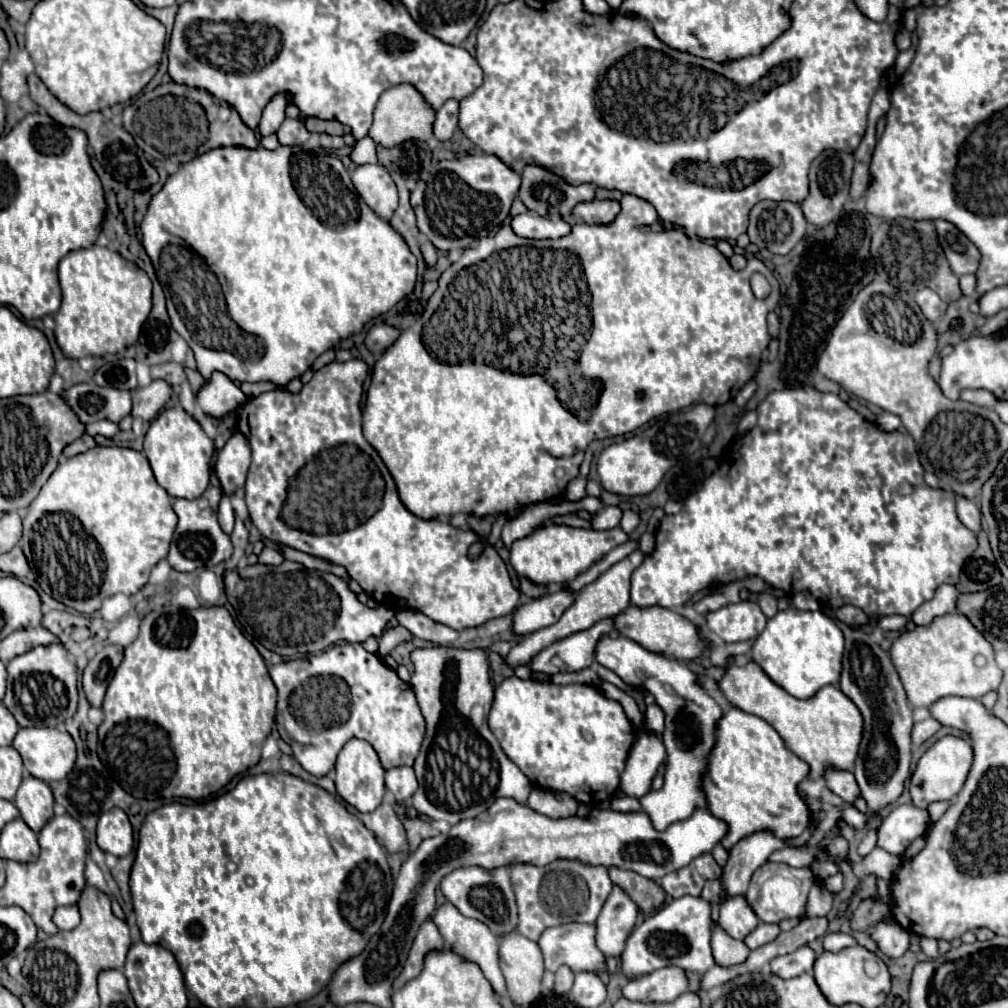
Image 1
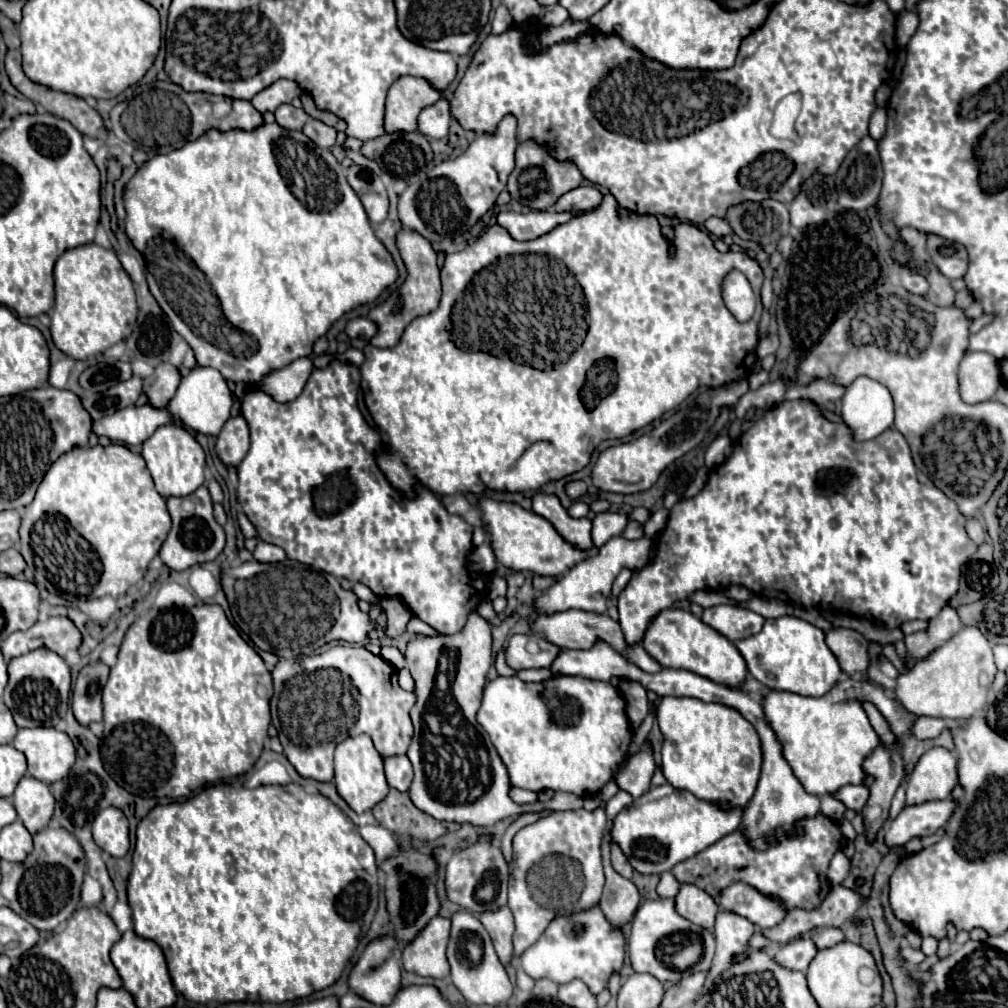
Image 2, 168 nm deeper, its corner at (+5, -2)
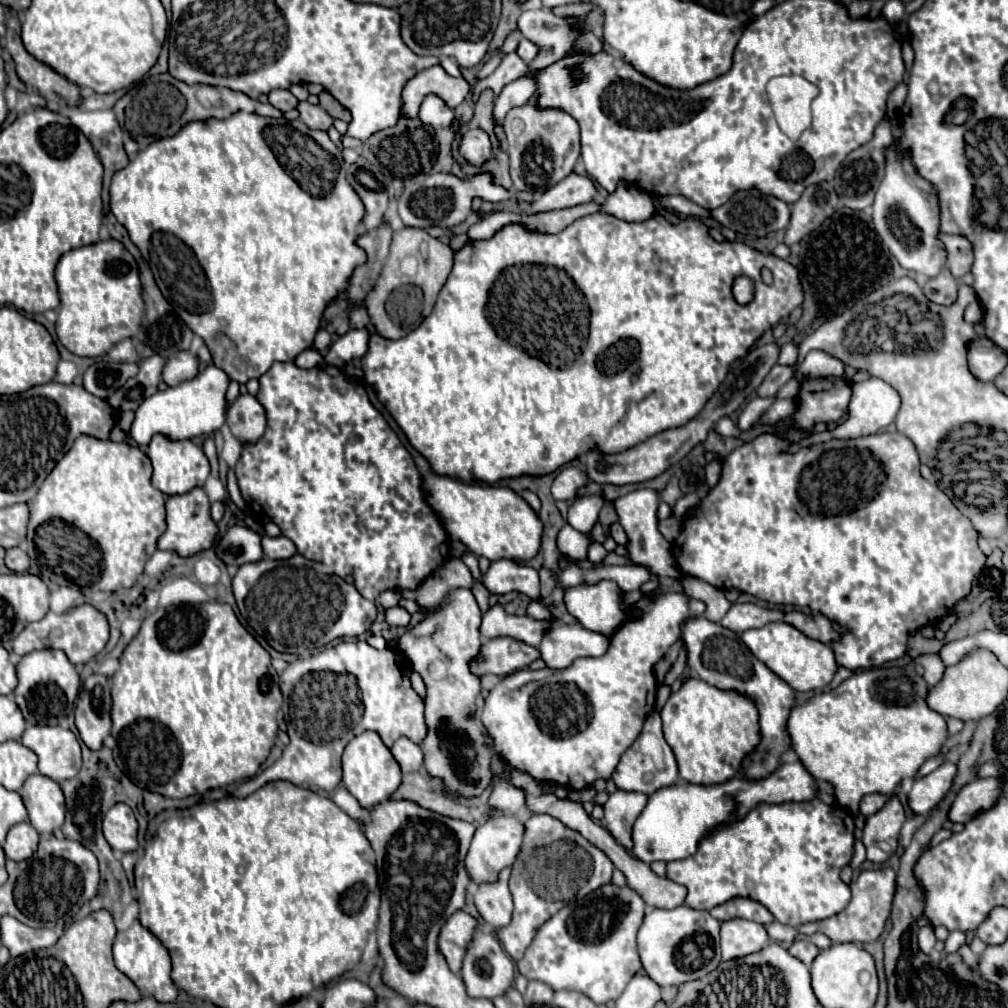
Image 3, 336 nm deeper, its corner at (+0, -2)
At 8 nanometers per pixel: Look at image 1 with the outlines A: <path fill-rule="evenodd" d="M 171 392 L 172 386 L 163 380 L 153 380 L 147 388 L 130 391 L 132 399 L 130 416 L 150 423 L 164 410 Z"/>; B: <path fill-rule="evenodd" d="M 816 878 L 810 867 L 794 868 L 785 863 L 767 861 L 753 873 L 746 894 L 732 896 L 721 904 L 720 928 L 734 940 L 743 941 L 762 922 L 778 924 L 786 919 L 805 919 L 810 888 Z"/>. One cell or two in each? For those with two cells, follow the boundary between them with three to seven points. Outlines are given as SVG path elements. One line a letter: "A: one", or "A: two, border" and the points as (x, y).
A: one
B: two, border (744, 894), (749, 906), (760, 920)

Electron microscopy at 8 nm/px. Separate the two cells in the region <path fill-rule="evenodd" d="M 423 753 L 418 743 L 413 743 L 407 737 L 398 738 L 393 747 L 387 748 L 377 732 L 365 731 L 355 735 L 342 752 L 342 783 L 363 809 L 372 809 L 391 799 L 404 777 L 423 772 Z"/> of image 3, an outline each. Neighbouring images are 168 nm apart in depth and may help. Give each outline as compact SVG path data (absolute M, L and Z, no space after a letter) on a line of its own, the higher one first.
M365 731L355 735L342 752L342 783L363 809L372 809L391 799L403 781L399 764L393 758L390 748L383 744L377 732Z
M401 737L395 741L390 751L399 764L403 777L413 775L409 772L419 772L419 774L423 772L423 753L421 753L418 743L411 742L407 737Z

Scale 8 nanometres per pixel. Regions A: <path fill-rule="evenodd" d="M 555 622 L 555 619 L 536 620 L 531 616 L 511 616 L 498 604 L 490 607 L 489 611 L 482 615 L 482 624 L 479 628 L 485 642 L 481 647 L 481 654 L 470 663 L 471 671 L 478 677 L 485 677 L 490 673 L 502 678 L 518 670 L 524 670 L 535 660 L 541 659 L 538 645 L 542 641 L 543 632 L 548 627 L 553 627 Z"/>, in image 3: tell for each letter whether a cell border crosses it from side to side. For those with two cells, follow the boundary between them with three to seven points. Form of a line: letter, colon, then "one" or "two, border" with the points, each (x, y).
A: two, border (485, 640), (498, 636), (509, 636), (537, 647)

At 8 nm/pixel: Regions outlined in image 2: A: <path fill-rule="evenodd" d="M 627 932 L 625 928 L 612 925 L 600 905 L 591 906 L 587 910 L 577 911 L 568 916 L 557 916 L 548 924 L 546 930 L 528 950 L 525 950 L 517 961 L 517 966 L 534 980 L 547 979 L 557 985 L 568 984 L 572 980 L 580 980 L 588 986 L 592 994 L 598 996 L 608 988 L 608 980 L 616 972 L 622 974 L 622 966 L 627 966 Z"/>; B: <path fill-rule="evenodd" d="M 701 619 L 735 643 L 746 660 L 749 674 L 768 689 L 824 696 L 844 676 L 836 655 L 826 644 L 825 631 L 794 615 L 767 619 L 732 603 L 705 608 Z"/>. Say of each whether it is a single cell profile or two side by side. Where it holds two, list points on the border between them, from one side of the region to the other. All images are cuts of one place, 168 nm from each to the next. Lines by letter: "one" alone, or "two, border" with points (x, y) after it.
A: one
B: two, border (766, 618), (756, 633), (748, 637), (741, 637), (735, 643)

